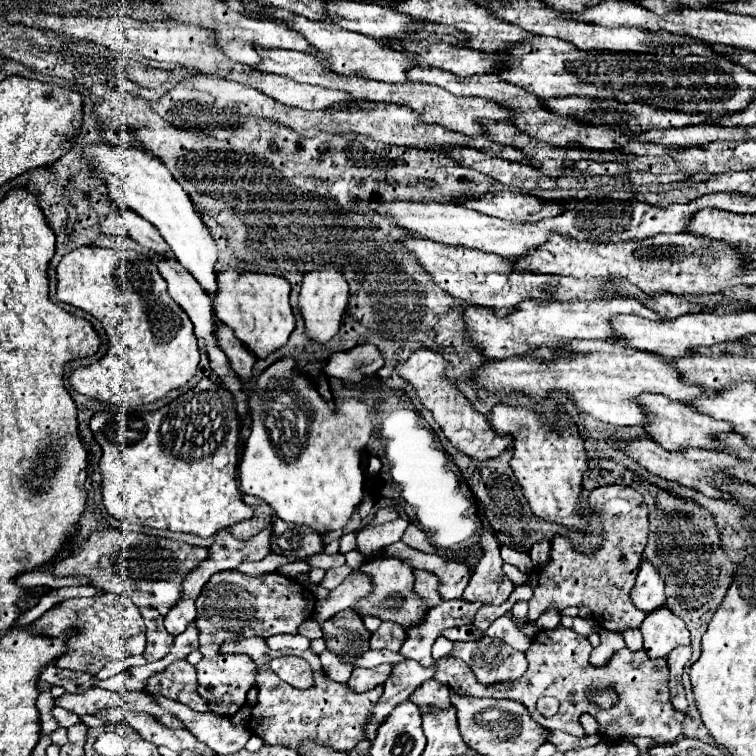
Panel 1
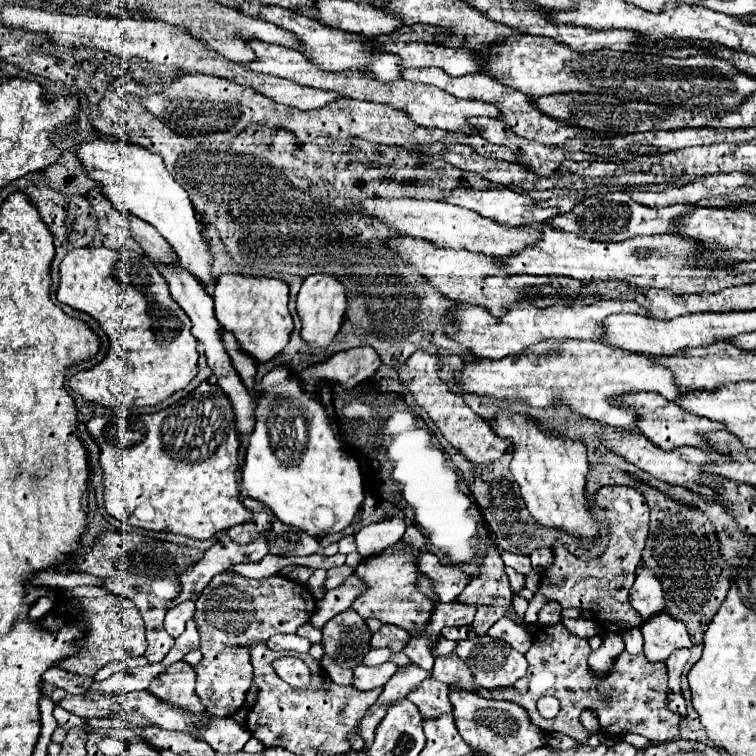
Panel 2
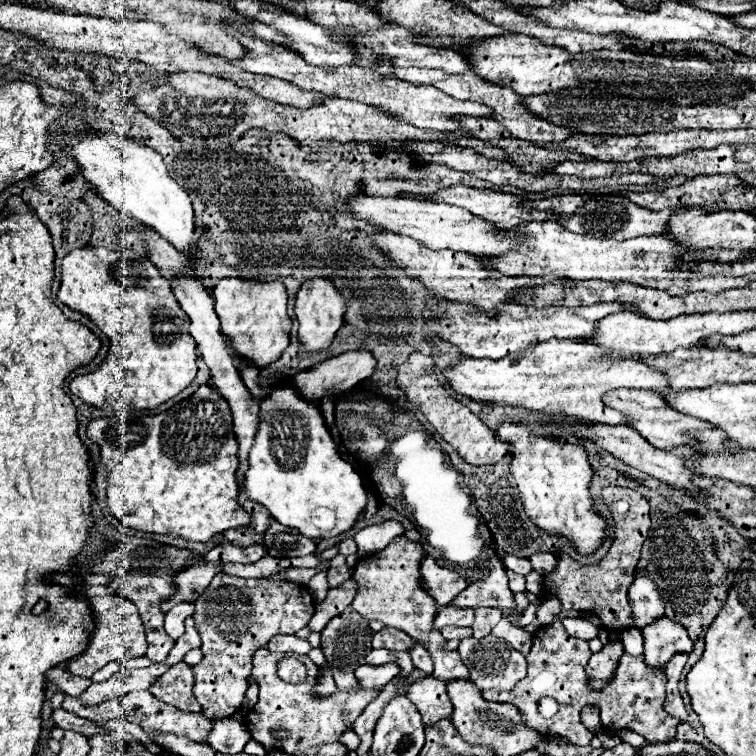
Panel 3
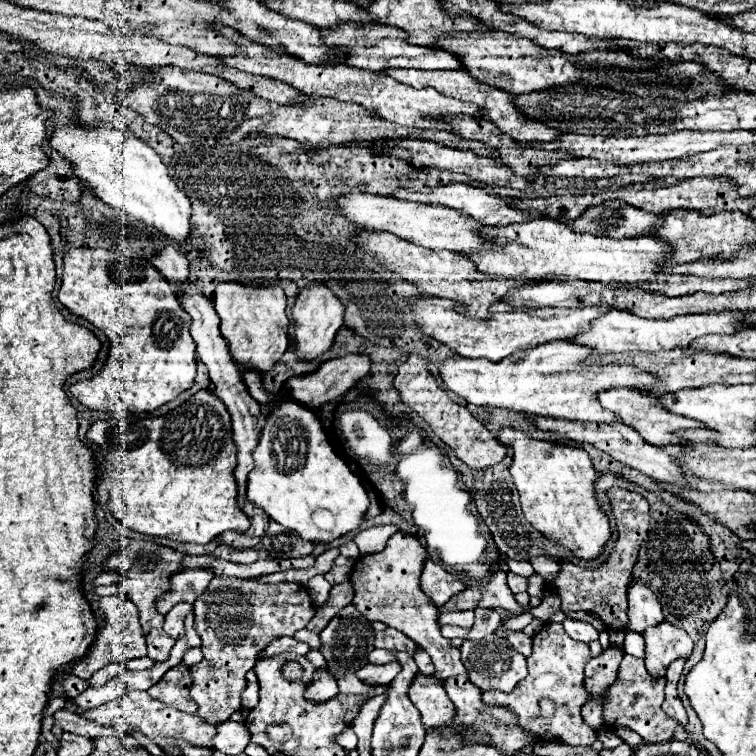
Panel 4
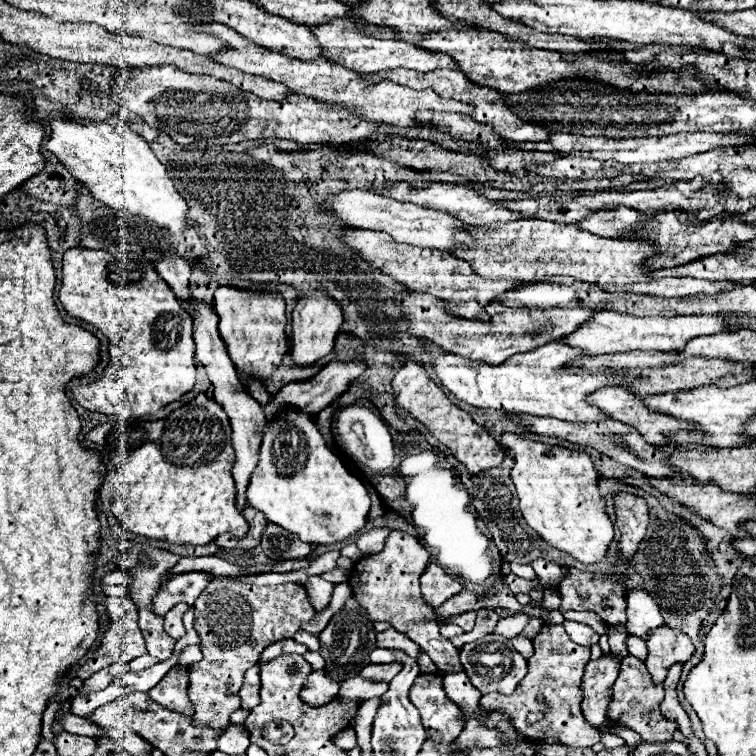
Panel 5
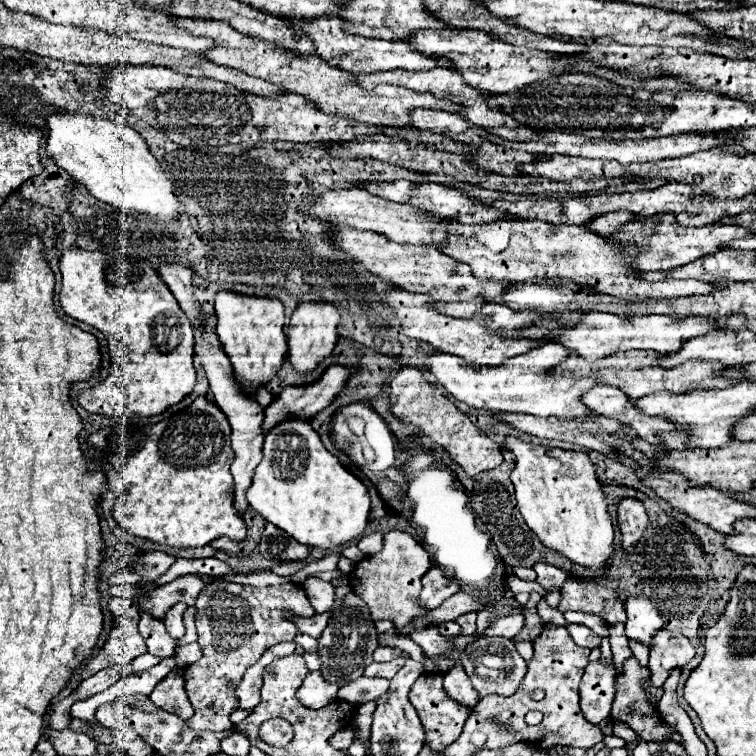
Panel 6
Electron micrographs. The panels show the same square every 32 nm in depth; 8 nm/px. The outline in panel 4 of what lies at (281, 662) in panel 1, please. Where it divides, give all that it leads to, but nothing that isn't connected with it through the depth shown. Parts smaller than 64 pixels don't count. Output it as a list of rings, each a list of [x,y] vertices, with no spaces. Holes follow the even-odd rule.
[[[289,661],[284,664],[282,674],[288,680],[295,681],[302,676],[303,669],[299,663]]]

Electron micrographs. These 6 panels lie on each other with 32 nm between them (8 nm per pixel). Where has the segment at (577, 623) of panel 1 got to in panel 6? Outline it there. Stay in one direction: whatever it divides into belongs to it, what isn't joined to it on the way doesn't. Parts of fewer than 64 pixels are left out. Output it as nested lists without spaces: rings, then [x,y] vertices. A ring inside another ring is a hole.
[[[566,624],[566,630],[570,632],[572,640],[578,646],[586,646],[586,648],[596,648],[600,646],[600,636],[596,636],[588,626],[584,624]]]

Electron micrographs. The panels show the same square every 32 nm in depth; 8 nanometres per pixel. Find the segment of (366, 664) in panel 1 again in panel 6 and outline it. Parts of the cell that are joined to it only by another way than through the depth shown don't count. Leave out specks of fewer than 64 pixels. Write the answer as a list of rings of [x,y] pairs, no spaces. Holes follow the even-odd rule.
[[[382,646],[376,648],[374,654],[372,654],[374,662],[390,662],[390,660],[394,660],[398,656],[402,656],[402,652],[398,648],[382,648]]]

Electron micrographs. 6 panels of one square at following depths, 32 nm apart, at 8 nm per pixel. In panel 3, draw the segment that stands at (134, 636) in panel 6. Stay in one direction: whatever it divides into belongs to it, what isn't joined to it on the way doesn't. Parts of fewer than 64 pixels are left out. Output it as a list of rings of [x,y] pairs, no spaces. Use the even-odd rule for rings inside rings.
[[[110,594],[104,598],[84,598],[84,602],[90,608],[90,616],[94,620],[94,632],[90,634],[88,646],[84,648],[82,654],[78,654],[76,658],[70,658],[64,668],[76,676],[84,676],[84,678],[92,678],[92,674],[96,670],[100,670],[102,666],[106,666],[112,660],[118,662],[128,662],[130,658],[136,656],[144,656],[146,652],[146,636],[144,636],[144,626],[138,614],[138,608],[128,600],[122,598],[118,594]]]

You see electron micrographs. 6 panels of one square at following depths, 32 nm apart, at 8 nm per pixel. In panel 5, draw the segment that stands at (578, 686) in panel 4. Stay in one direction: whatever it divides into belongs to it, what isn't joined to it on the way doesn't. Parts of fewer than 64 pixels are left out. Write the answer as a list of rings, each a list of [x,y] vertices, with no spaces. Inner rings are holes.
[[[544,624],[540,634],[534,638],[534,646],[540,646],[540,650],[536,648],[532,658],[528,660],[528,674],[518,684],[518,688],[510,696],[498,694],[498,692],[484,694],[482,708],[484,710],[504,710],[504,714],[514,718],[516,730],[520,730],[524,736],[536,742],[548,742],[548,744],[560,742],[566,746],[596,744],[600,740],[600,732],[592,728],[580,712],[580,704],[584,700],[584,692],[580,684],[582,684],[584,666],[588,664],[588,648],[572,642],[570,636],[564,632],[562,624]],[[538,694],[544,696],[544,702],[538,700]],[[544,704],[550,706],[548,714],[542,720],[530,724],[526,720],[528,714],[544,710]]]

